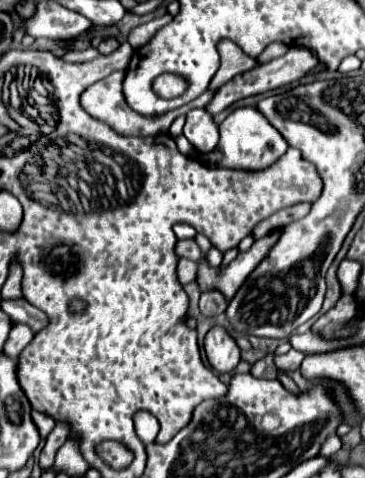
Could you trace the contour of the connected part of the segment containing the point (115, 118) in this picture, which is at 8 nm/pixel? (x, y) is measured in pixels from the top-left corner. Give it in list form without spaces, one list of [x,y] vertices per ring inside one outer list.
[[[116,71],[103,79],[103,89],[91,89],[88,88],[84,93],[82,93],[82,107],[96,119],[108,123],[114,131],[118,131],[120,135],[134,135],[134,137],[148,137],[148,135],[158,135],[158,133],[166,133],[170,123],[178,117],[178,115],[184,115],[188,113],[190,109],[196,109],[196,107],[204,107],[212,97],[214,93],[212,91],[204,91],[198,99],[174,109],[174,111],[168,111],[164,115],[140,115],[136,111],[132,111],[128,107],[128,103],[124,101],[124,95],[122,95],[122,83],[125,78],[125,71]]]

